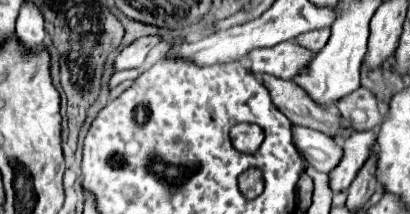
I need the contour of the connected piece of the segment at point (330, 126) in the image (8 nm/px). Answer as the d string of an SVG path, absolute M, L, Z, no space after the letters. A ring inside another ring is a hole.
M262 76L262 84L268 88L272 104L290 118L292 124L320 130L328 136L350 136L350 126L342 122L338 112L322 110L312 98L296 86L294 80L280 80L276 76ZM344 126L344 130L342 130Z

